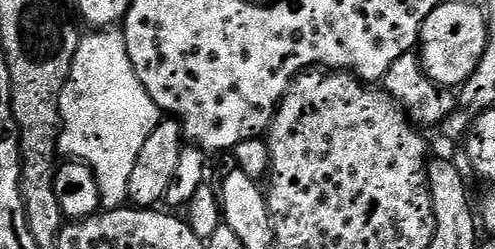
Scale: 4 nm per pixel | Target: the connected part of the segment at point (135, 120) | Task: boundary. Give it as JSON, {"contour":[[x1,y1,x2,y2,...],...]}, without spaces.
{"contour":[[93,30,82,35,71,74,61,91,61,136,57,150,62,157,93,169,102,209,126,207,131,170,139,162,143,142,151,138,163,119,151,94,139,82,127,54,125,37,117,30]]}

